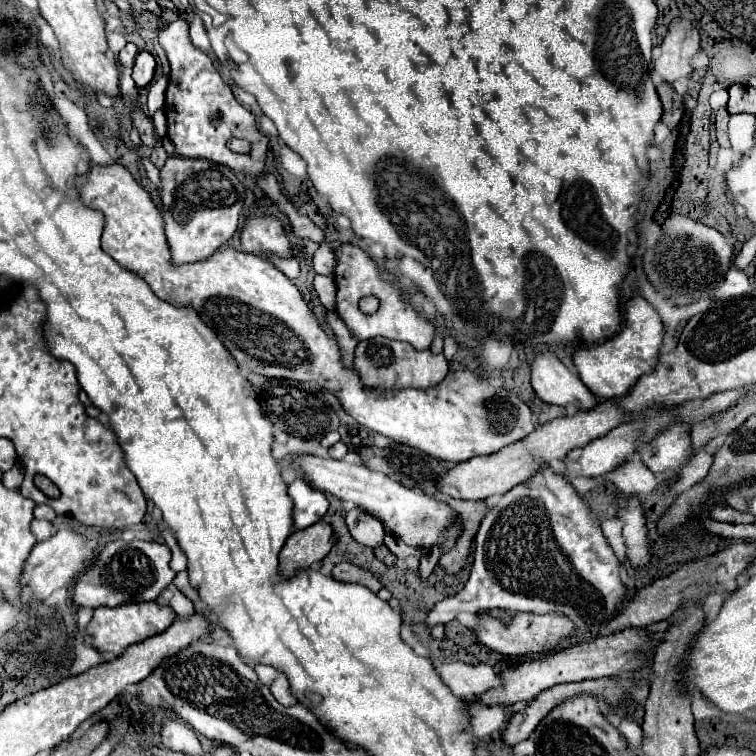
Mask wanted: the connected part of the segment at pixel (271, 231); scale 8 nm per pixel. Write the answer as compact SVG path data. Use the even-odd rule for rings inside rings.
M259 216L245 222L241 232L241 248L251 254L273 252L283 258L291 258L289 240L285 236L283 224L273 216Z

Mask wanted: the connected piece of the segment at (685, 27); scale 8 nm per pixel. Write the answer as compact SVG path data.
M675 18L669 24L669 32L661 44L661 56L653 62L655 72L663 76L665 82L675 82L679 78L689 78L691 58L699 52L699 32L687 18Z

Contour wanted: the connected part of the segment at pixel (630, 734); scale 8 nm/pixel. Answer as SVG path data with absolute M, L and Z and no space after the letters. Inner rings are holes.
M623 718L621 724L619 724L619 732L627 738L627 742L629 742L629 750L631 750L633 754L639 754L639 746L641 746L641 740L643 740L641 726L635 724L635 722L629 720L629 718Z

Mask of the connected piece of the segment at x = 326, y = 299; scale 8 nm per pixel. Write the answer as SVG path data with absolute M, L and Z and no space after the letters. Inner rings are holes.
M317 274L317 276L313 278L313 288L315 288L321 304L323 304L327 310L335 310L335 292L337 292L337 288L335 288L333 278L331 278L331 276L321 276L321 274Z

